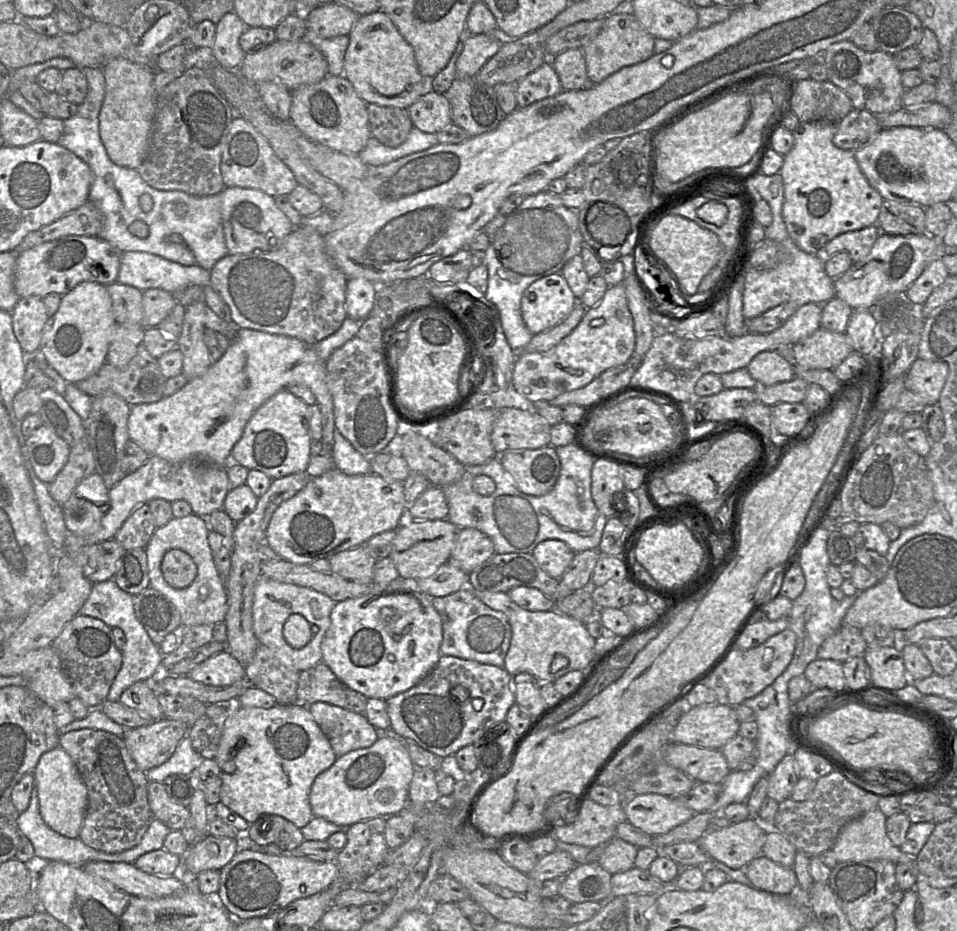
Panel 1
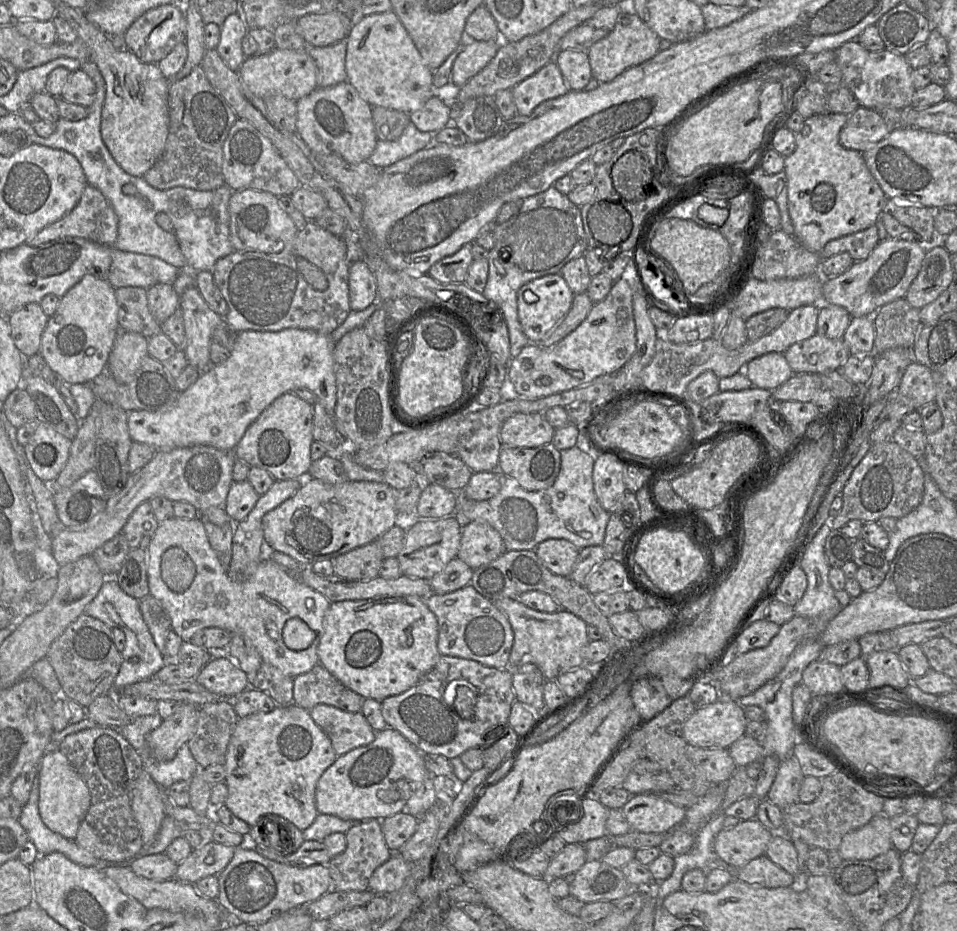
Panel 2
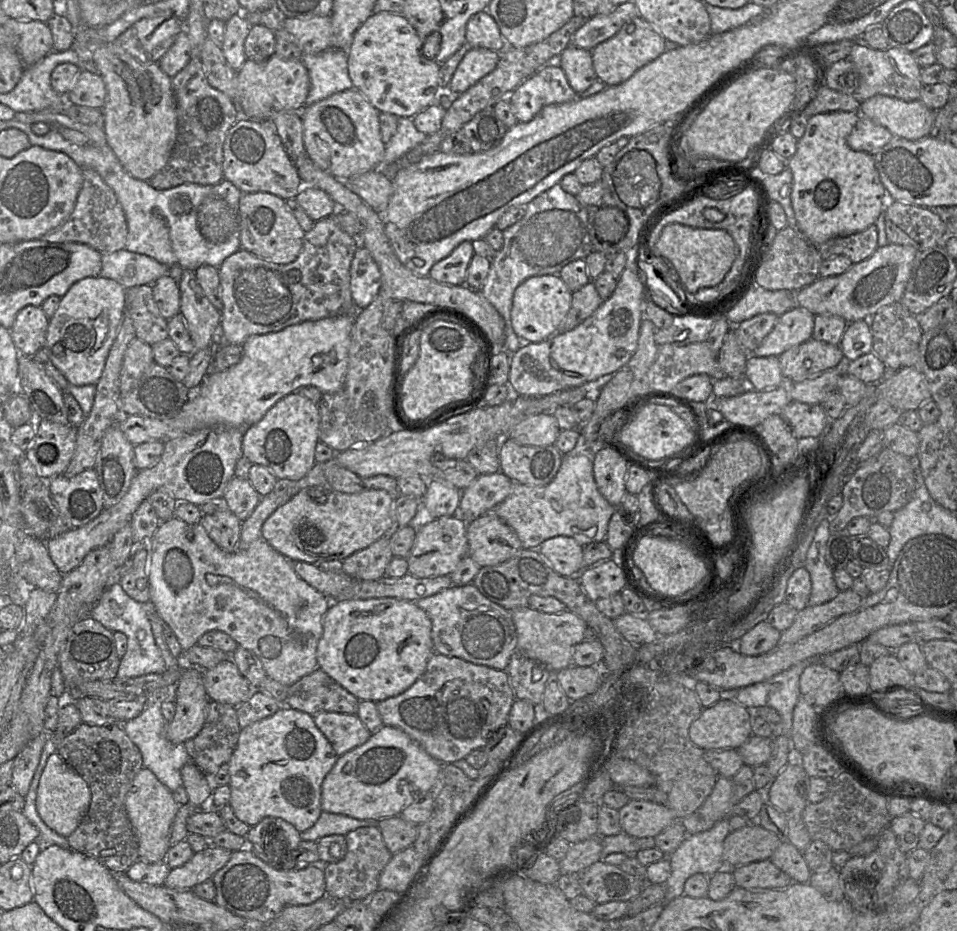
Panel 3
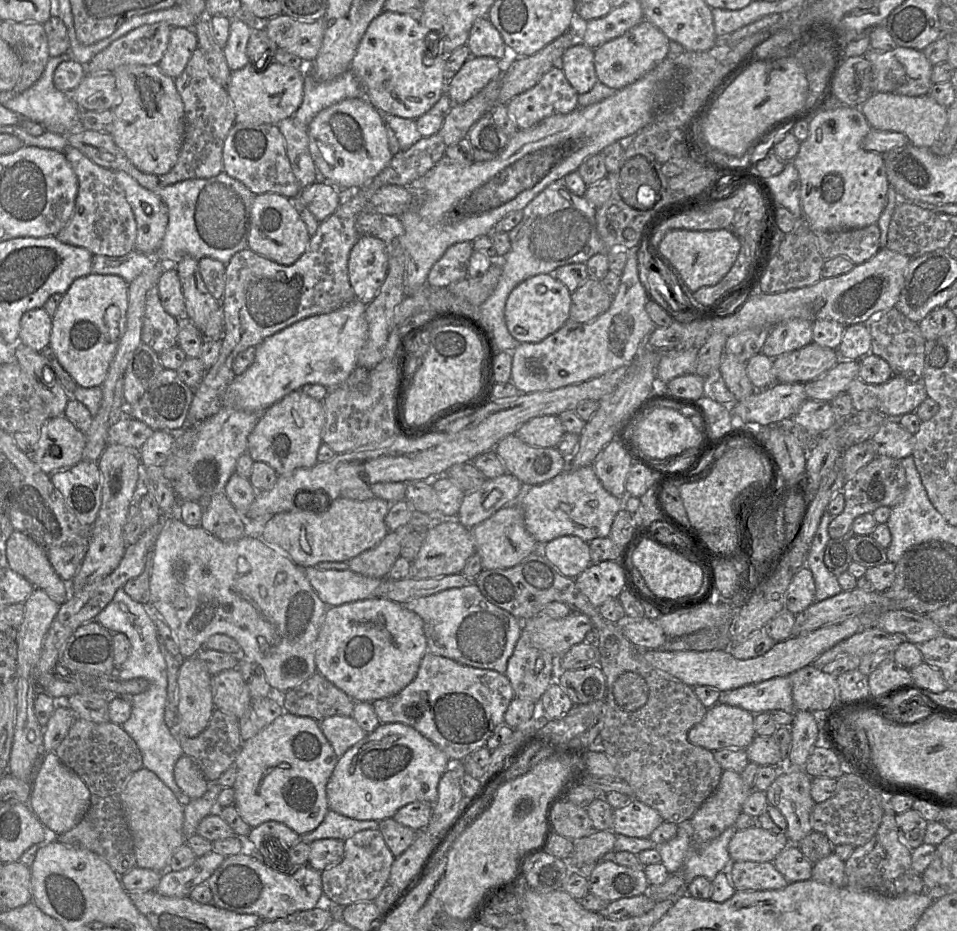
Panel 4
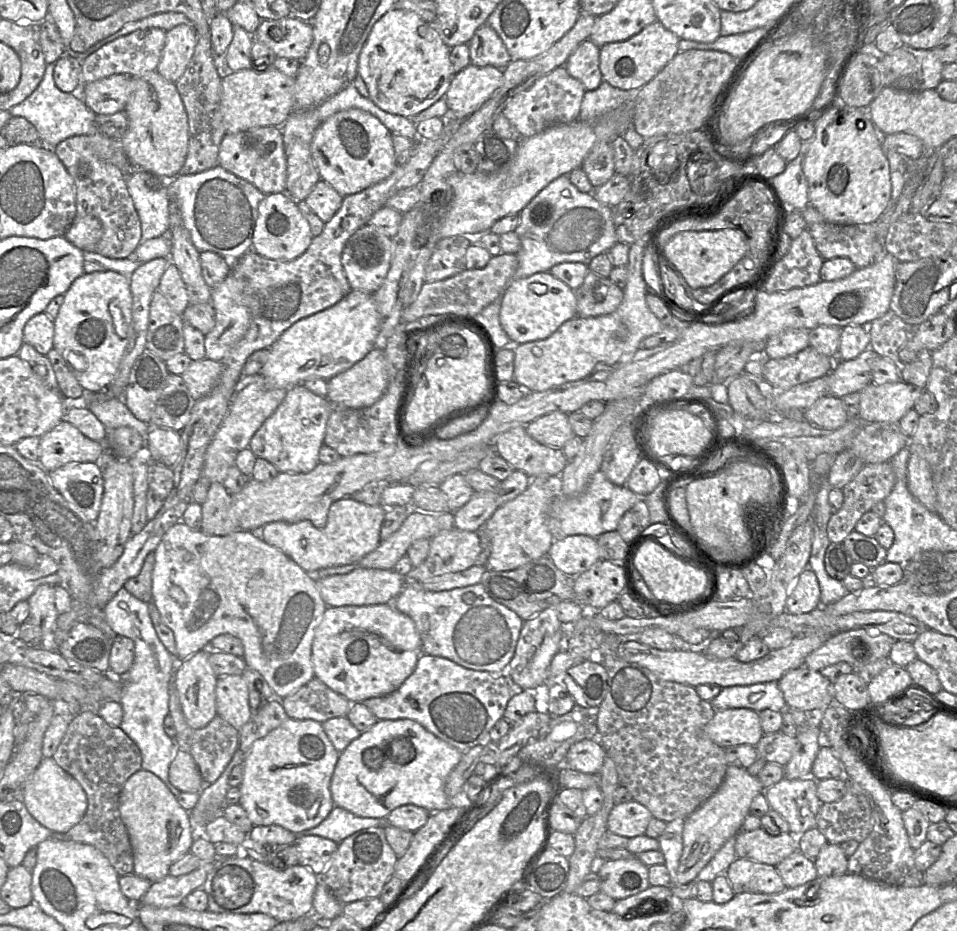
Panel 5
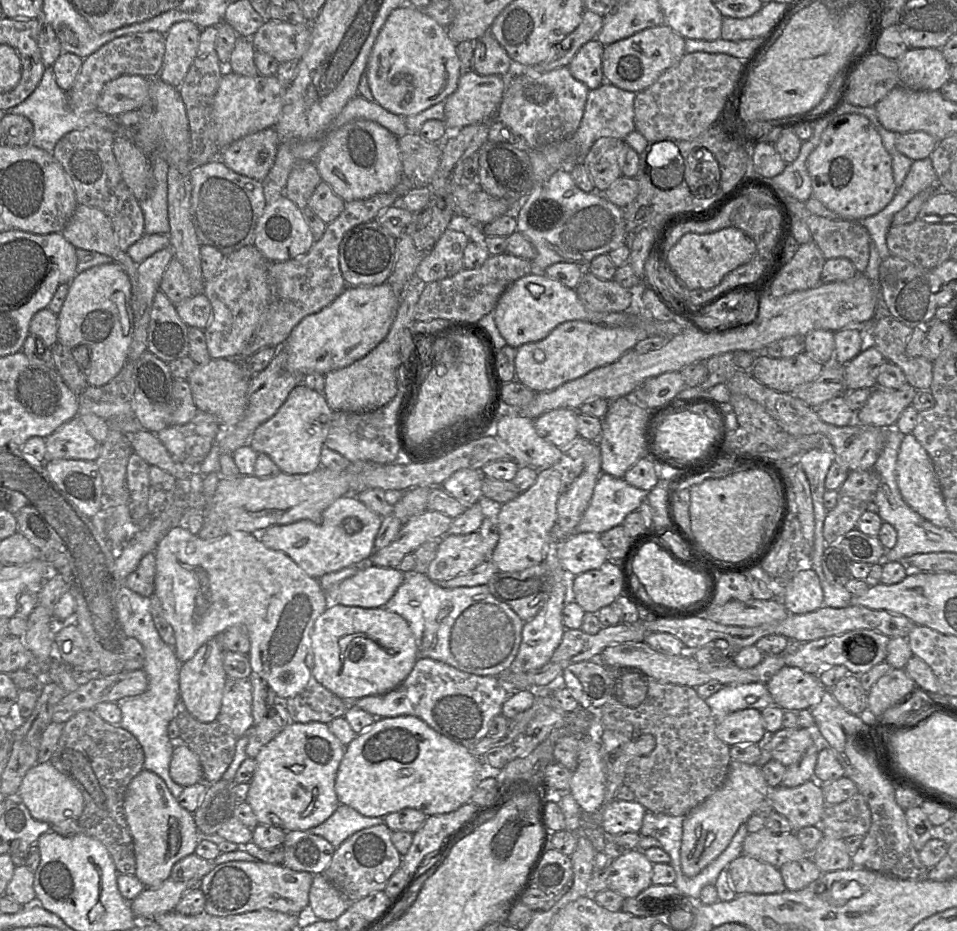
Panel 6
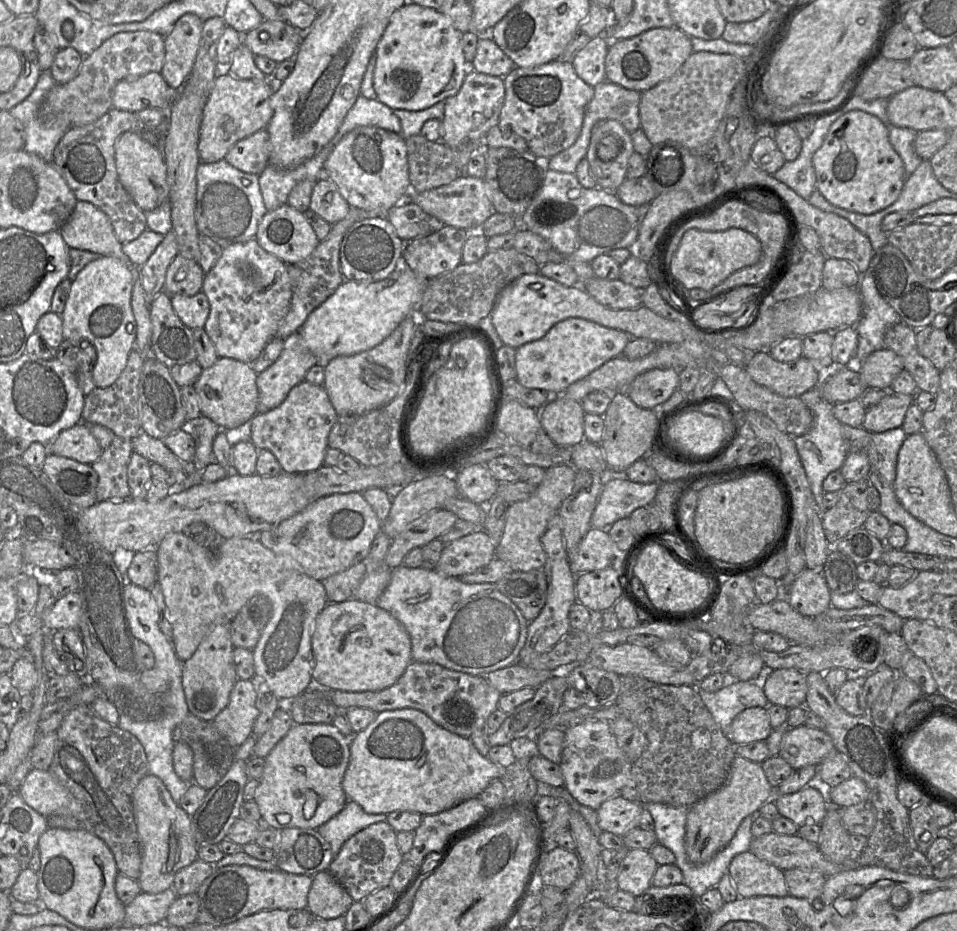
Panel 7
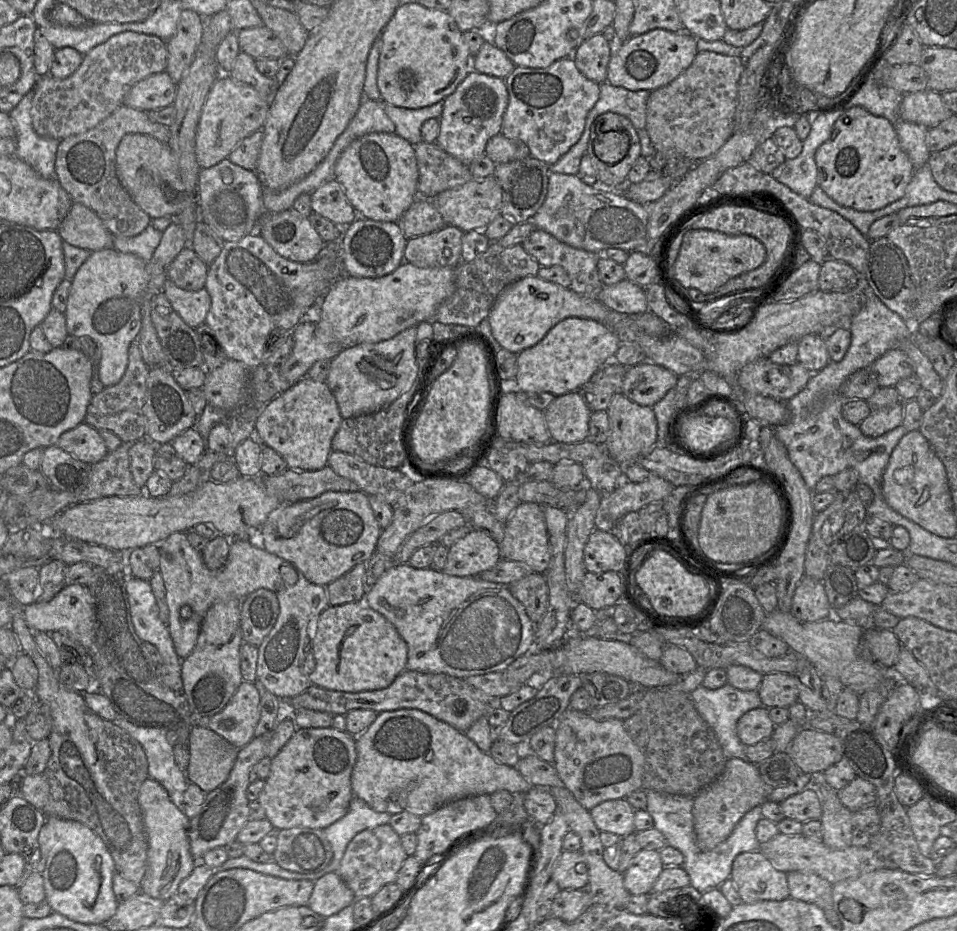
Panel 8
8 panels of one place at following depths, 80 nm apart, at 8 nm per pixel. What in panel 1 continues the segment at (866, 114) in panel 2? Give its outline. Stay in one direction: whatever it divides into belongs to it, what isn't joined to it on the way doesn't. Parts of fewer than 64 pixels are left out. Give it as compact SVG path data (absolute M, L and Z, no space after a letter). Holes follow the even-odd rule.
M853 108L838 123L833 143L841 149L857 151L868 145L881 129L875 114Z

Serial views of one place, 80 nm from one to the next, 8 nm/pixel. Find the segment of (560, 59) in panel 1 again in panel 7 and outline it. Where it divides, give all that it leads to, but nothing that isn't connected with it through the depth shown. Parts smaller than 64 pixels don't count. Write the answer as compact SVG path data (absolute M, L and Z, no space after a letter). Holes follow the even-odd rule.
M597 36L579 50L572 59L576 74L592 87L606 81L605 61L609 43L604 36Z

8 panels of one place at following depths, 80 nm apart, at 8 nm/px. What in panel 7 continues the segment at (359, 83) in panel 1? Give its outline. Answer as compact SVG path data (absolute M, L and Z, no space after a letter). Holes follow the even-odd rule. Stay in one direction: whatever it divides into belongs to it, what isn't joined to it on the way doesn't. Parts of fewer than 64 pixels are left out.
M411 1L391 15L389 24L376 46L375 56L373 87L377 100L392 110L421 111L445 101L459 92L469 69L462 48L462 33L454 27L452 20L436 9Z

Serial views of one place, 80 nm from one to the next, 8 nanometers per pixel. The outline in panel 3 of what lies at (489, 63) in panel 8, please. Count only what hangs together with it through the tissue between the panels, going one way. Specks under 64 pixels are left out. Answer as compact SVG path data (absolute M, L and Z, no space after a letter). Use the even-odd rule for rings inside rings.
M487 9L474 14L466 25L466 43L470 48L486 48L496 52L506 50L506 39Z

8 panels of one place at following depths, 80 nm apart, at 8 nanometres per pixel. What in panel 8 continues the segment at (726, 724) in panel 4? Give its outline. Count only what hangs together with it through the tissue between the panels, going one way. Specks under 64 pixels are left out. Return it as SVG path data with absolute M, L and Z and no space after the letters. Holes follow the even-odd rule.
M758 707L749 710L737 722L737 735L745 745L754 745L763 739L771 738L775 729L769 715L769 708Z

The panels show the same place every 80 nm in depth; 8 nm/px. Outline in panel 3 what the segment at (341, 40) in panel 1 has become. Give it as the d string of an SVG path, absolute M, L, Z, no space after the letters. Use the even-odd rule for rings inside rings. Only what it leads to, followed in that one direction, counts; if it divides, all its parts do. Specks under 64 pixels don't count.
M331 48L315 55L303 54L301 61L310 79L305 106L354 88L348 73L348 52Z

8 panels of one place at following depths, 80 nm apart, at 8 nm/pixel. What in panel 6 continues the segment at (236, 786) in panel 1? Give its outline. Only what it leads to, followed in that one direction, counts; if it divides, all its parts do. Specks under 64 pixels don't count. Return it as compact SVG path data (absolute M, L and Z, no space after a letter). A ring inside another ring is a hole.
M290 722L254 758L256 769L249 782L246 802L252 808L258 824L278 827L289 832L310 830L326 821L340 805L335 781L345 747L325 723Z

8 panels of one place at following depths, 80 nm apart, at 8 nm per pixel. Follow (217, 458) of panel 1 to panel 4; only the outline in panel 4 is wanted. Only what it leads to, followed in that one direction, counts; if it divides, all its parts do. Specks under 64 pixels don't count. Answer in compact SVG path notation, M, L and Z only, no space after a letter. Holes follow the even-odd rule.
M355 299L349 304L326 314L301 319L265 338L255 348L253 363L240 375L235 375L224 394L224 406L263 413L285 395L300 390L306 384L321 384L329 389L342 385L356 367L356 359L368 337L366 306ZM121 417L108 431L107 444L139 450L154 430L133 417Z

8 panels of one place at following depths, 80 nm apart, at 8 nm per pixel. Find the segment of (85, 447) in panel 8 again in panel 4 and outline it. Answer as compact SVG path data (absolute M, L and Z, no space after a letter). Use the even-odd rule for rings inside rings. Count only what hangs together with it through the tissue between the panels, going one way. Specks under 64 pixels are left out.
M49 417L40 428L36 452L31 458L50 475L82 461L85 444L85 434L67 417Z

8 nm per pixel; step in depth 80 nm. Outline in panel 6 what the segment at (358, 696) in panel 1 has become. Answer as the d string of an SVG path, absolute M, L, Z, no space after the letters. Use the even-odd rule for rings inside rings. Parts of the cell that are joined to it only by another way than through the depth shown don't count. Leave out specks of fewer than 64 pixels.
M312 681L300 693L287 699L286 709L291 722L329 724L332 720L343 717L351 703Z

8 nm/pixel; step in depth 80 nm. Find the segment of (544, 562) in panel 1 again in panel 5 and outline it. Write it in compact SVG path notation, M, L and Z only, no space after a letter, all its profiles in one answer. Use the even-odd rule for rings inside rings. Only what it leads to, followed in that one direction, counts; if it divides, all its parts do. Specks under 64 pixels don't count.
M586 535L555 538L547 556L569 577L576 577L601 560L596 539Z

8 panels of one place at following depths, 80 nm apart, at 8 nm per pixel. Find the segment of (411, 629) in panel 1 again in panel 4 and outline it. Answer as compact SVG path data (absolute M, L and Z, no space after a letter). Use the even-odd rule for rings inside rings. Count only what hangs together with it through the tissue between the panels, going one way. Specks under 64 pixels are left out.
M385 597L330 606L316 640L316 670L354 702L394 696L415 678L428 651L423 627L418 614Z

